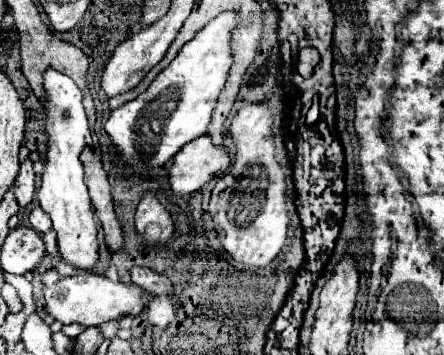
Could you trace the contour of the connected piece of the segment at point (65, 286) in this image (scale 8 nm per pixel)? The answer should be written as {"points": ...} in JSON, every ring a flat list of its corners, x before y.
{"points":[[81,271,73,277,63,277,55,285,47,287,45,299,53,319,65,325,81,323,85,327,93,327,103,321,115,321,123,315,139,315,147,307,147,303,153,299,153,295,141,291,141,287,137,285,127,285,123,281,111,281,103,275]]}

